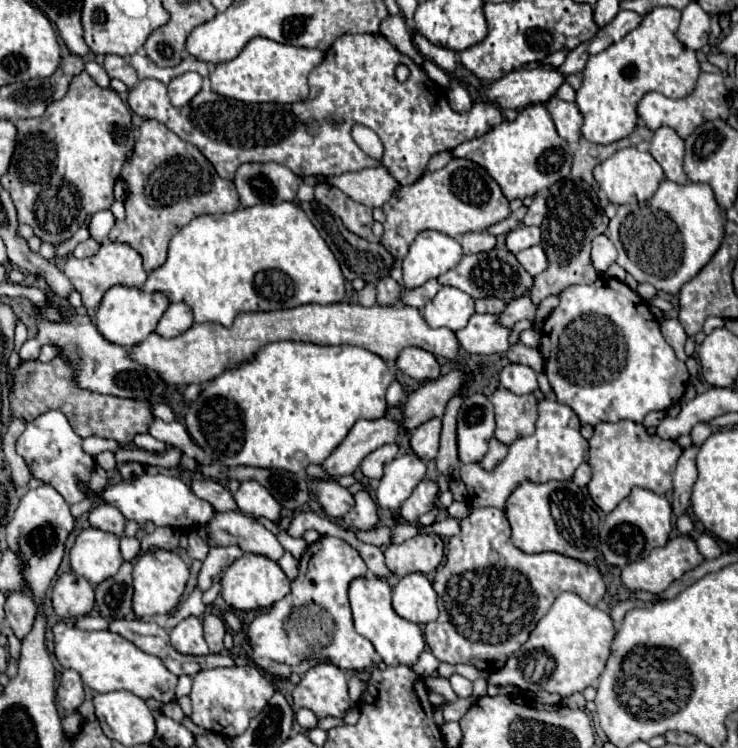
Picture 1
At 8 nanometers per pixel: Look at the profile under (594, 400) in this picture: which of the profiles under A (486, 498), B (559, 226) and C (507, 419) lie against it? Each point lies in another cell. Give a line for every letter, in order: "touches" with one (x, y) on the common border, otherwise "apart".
A: touches (569, 407)
B: touches (580, 283)
C: apart

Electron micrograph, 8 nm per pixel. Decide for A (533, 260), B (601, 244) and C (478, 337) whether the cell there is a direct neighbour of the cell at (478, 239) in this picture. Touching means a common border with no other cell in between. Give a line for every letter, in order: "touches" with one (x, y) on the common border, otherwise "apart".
A: apart
B: apart
C: apart

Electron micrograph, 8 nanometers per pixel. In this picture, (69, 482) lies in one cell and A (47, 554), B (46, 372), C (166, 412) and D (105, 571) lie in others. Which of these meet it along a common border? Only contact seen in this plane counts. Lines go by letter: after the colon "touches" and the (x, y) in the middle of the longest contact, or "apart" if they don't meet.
A: touches (58, 492)
B: touches (66, 419)
C: apart
D: apart

